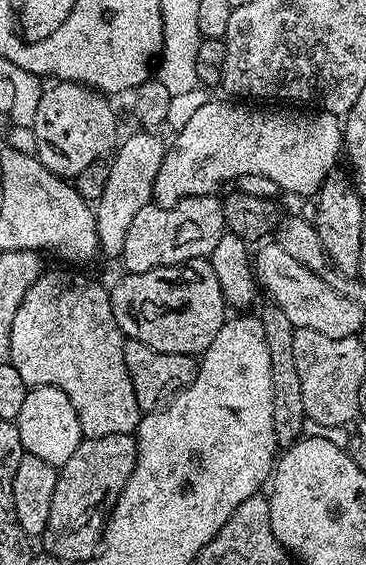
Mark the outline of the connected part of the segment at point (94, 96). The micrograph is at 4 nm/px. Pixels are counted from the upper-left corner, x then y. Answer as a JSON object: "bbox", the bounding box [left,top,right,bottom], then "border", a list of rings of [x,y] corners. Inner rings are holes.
{"bbox":[33,81,119,179],"border":[[[58,81],[42,93],[34,109],[33,152],[48,171],[73,179],[88,163],[101,161],[119,144],[118,117],[103,94],[76,81]]]}

